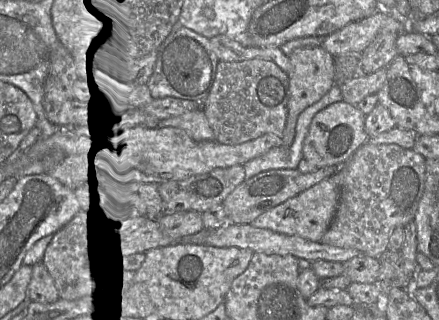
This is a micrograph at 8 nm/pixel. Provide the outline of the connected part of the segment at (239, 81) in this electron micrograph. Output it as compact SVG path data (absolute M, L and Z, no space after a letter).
M259 57L242 61L218 60L216 76L202 109L215 141L238 145L268 133L281 138L287 122L289 97L289 75L274 61Z

